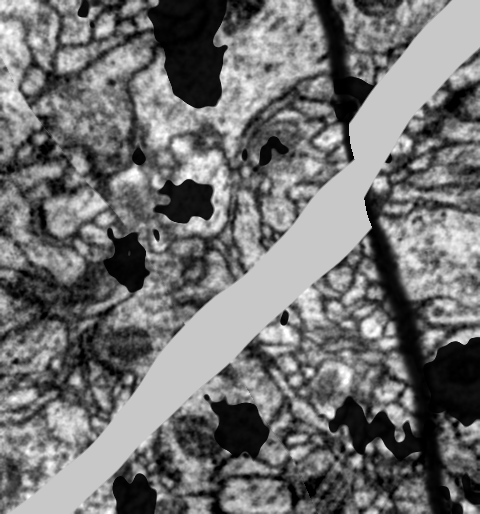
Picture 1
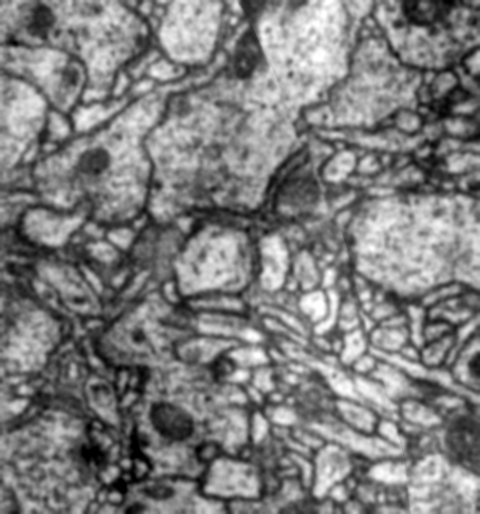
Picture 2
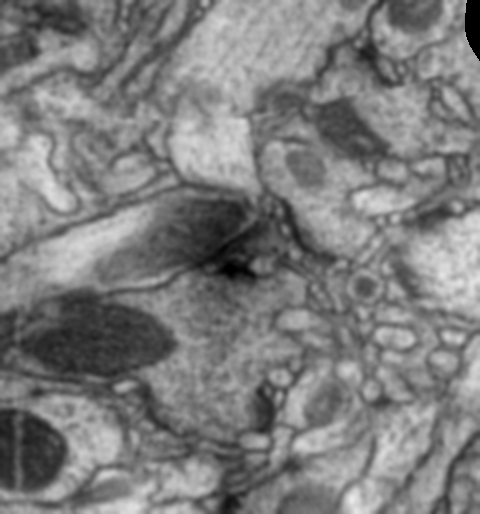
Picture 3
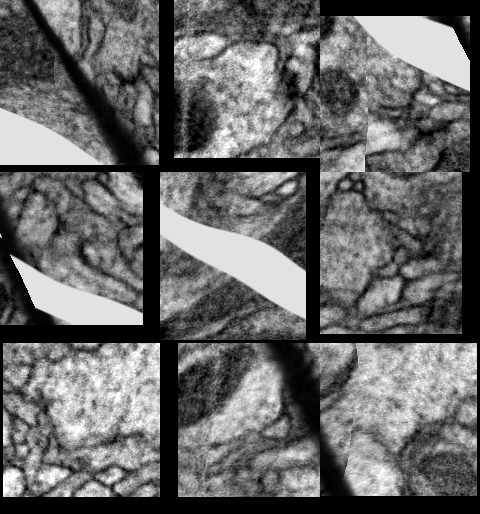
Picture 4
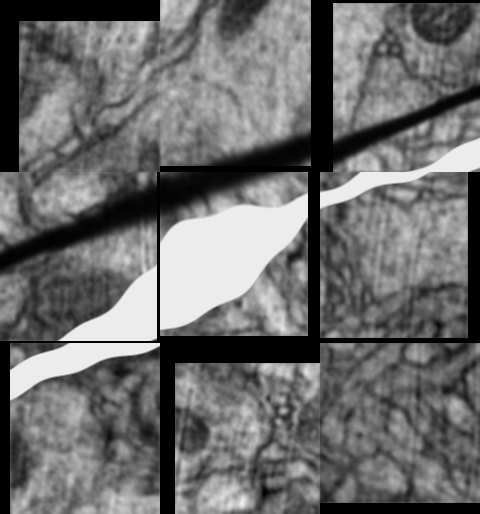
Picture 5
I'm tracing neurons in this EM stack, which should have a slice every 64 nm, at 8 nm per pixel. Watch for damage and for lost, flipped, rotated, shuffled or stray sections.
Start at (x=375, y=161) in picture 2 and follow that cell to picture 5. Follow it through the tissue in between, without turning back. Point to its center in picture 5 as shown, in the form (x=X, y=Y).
(x=367, y=165)

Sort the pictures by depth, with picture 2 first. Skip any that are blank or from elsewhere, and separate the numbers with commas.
2, 1, 5, 4, 3

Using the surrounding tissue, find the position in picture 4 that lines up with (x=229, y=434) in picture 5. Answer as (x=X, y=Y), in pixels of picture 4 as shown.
(x=380, y=72)

